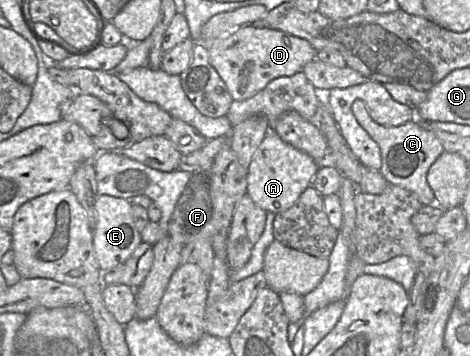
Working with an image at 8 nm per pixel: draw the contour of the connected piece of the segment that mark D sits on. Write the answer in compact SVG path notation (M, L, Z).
M243 26L225 38L215 39L208 46L210 63L226 84L232 99L253 97L278 77L293 76L317 58L317 50L309 41L287 32L255 26Z

